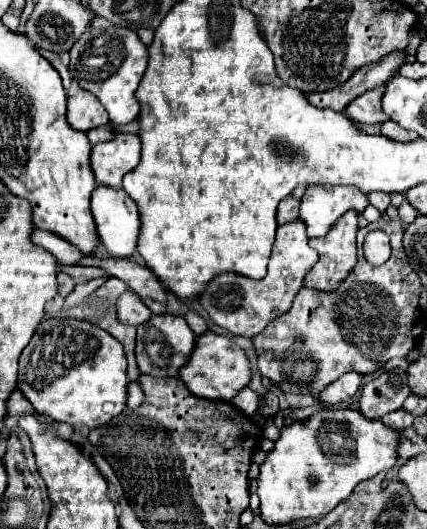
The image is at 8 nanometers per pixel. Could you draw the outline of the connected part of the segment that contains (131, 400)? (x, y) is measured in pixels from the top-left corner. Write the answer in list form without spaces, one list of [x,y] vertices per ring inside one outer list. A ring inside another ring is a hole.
[[[130,383],[128,385],[128,407],[130,409],[136,409],[136,407],[140,407],[142,405],[142,401],[144,401],[144,393],[142,393],[142,387],[138,385],[138,383]]]

